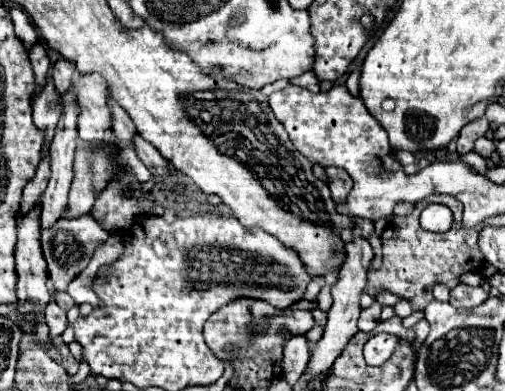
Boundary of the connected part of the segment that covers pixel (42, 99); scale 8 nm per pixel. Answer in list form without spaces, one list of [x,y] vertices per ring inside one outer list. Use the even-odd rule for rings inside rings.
[[[49,73],[47,85],[33,101],[33,123],[45,133],[45,145],[41,149],[41,159],[45,159],[49,155],[49,145],[53,141],[55,127],[61,117],[61,103],[59,101],[61,101],[61,97],[55,93],[55,89],[51,85],[51,73]]]

